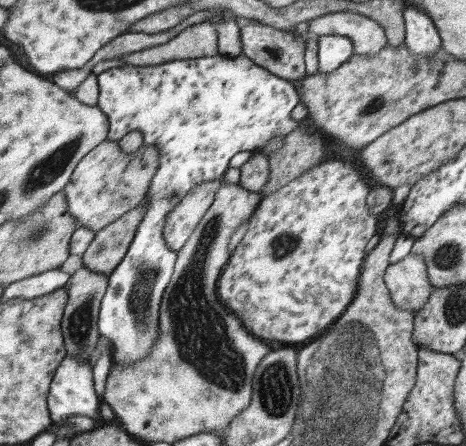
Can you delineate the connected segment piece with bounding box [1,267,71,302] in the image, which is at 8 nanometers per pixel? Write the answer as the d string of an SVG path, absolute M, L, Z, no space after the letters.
M60 267L28 278L13 282L3 290L1 301L7 302L14 298L32 300L65 287L71 274L63 272Z

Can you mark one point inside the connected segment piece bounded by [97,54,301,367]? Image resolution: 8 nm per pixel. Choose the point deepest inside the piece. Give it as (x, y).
(199, 112)

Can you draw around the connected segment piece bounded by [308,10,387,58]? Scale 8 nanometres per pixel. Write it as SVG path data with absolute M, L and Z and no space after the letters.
M338 10L308 20L308 33L319 36L348 36L354 44L353 54L358 56L376 56L387 44L387 33L378 22L368 16Z

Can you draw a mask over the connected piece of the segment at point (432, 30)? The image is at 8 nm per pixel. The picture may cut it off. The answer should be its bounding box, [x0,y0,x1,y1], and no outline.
[403,10,442,58]

